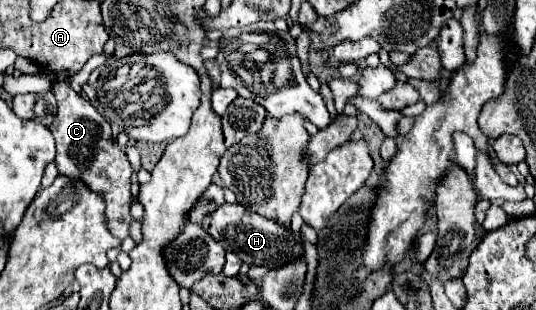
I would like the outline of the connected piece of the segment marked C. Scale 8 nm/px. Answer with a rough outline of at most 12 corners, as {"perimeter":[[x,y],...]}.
{"perimeter":[[53,74],[59,174],[103,194],[129,236],[131,164],[109,122]]}

